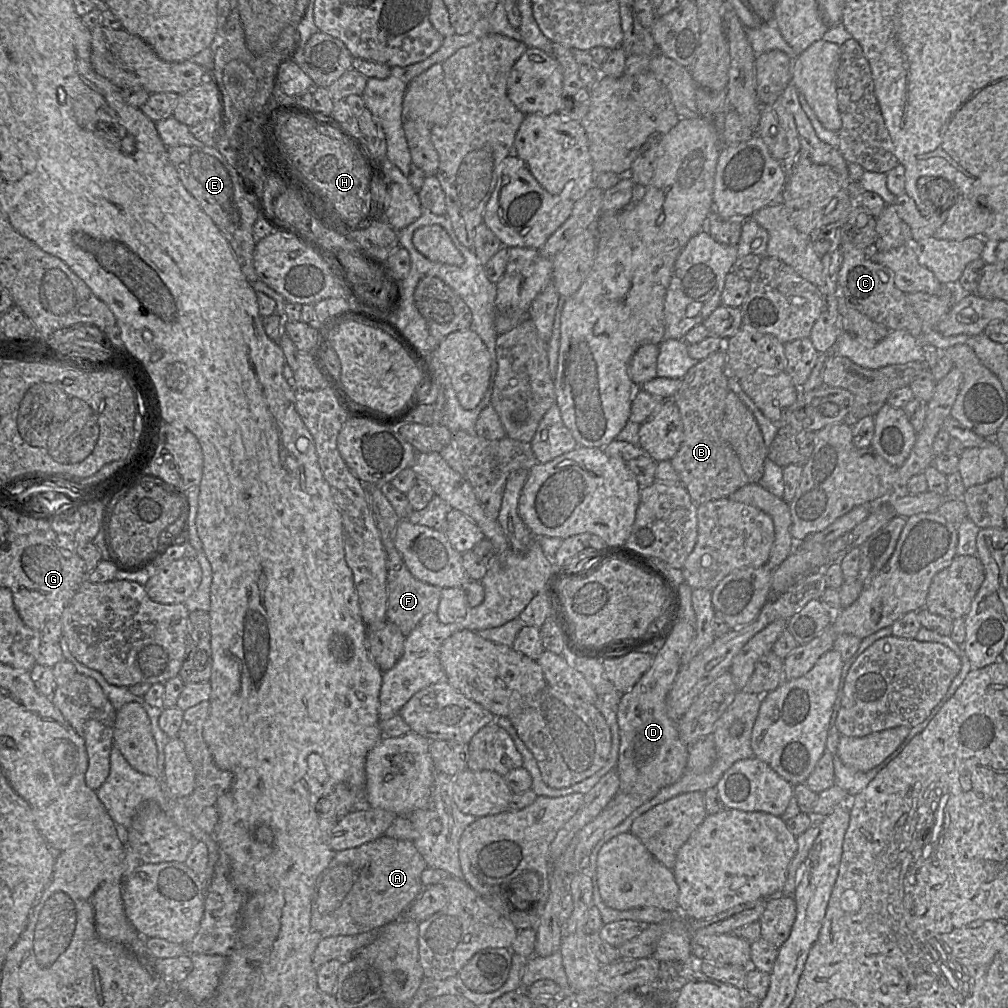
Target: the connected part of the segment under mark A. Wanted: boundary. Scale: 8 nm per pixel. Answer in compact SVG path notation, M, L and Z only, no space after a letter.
M387 835L355 848L335 853L326 869L318 877L311 899L311 926L323 938L355 935L379 930L404 916L406 910L423 890L421 873L426 868L422 855L410 840Z

